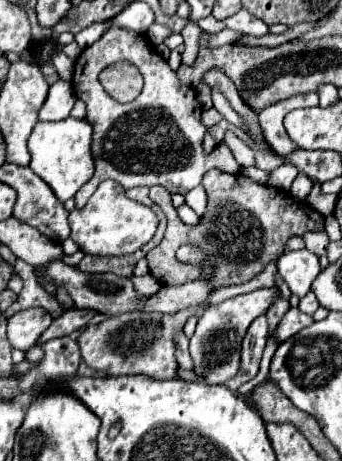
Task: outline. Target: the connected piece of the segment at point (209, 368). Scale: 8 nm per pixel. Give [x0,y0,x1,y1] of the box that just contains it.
[190,287,278,385]

